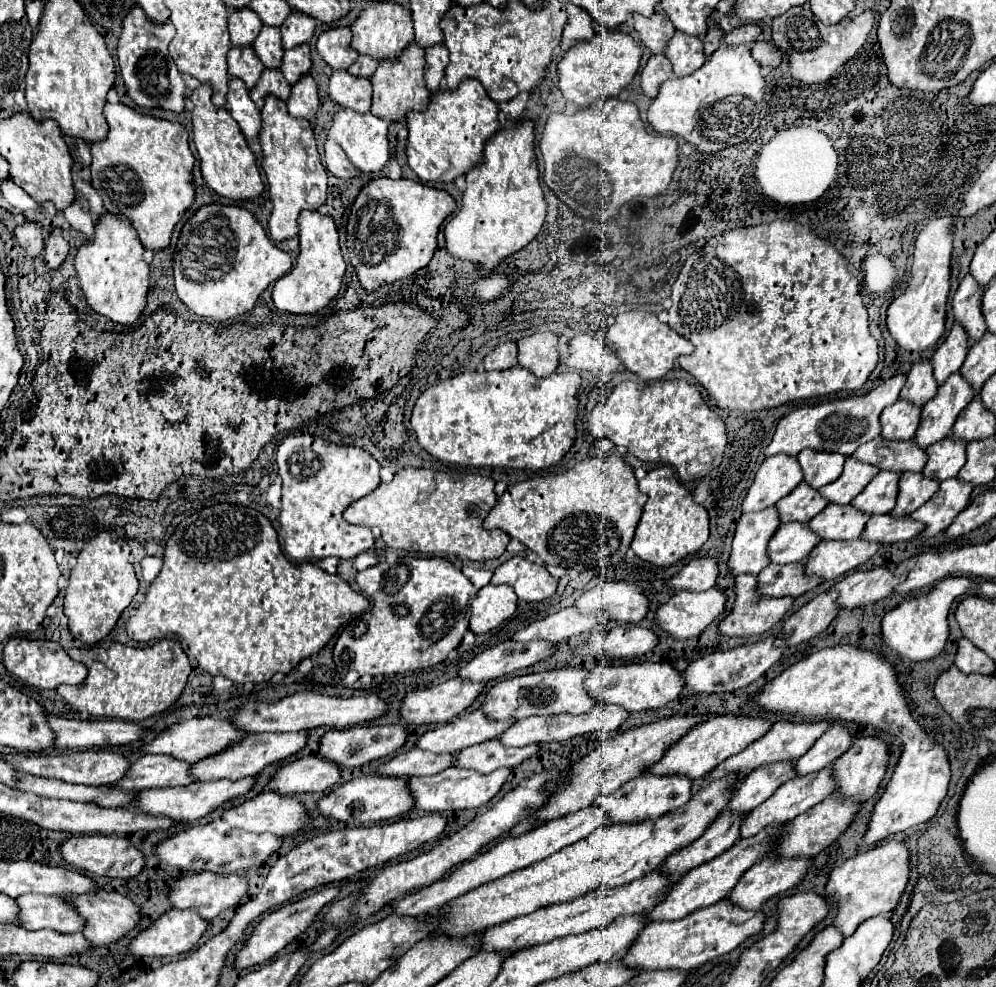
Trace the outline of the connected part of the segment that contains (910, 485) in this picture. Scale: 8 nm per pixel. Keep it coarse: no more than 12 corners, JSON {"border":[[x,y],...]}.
{"border":[[904,473],[892,517],[908,517],[938,489],[922,473]]}

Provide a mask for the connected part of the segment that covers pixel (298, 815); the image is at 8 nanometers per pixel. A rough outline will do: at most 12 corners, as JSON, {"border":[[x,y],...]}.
{"border":[[260,793],[222,819],[252,833],[290,835],[308,821],[292,797]]}

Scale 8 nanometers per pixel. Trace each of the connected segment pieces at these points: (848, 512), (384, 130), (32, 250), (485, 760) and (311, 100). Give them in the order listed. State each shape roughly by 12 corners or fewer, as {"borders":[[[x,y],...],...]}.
{"borders":[[[828,505],[808,521],[822,541],[860,537],[868,515]],[[370,111],[334,113],[328,139],[362,173],[390,157],[388,121]],[[24,221],[14,233],[28,257],[44,247],[44,229]],[[490,739],[454,753],[454,765],[480,775],[516,767],[538,745]],[[302,75],[286,101],[292,117],[314,119],[316,81]]]}

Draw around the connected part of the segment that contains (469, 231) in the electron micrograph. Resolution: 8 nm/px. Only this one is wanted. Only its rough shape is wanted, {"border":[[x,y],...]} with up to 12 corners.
{"border":[[534,123],[498,129],[446,223],[490,273],[542,229]]}

